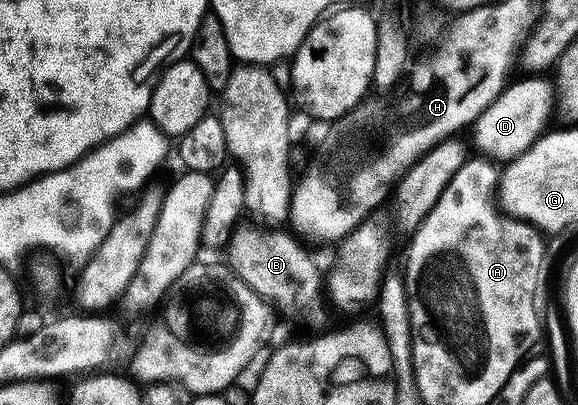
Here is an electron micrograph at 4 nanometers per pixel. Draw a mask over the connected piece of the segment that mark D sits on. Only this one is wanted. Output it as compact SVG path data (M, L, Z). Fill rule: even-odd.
M523 77L520 83L507 85L503 91L487 108L480 113L478 119L473 124L475 130L475 147L480 156L486 157L491 161L510 161L516 159L521 153L535 144L535 140L544 134L545 128L548 126L547 117L551 117L553 113L553 87L550 82L547 83L543 77Z

